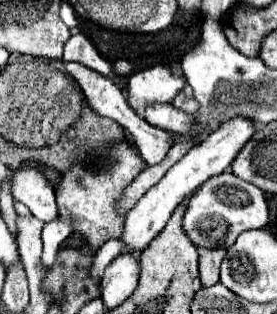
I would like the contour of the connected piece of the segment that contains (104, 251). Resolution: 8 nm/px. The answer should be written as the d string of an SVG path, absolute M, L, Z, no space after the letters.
M112 239L112 241L106 241L94 255L94 261L92 261L92 267L90 267L90 275L94 277L96 285L100 285L102 281L102 273L104 269L110 265L110 261L122 253L122 241L120 239Z

